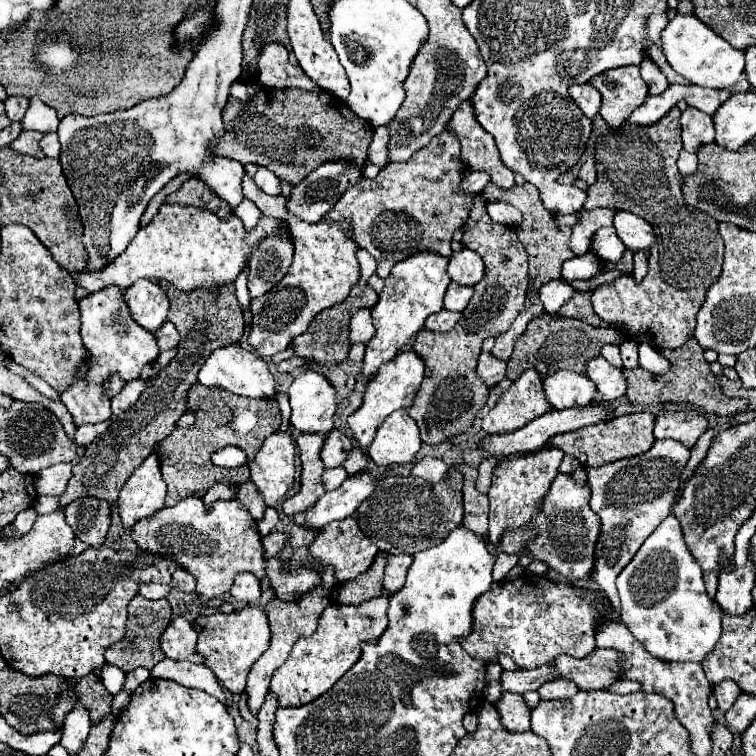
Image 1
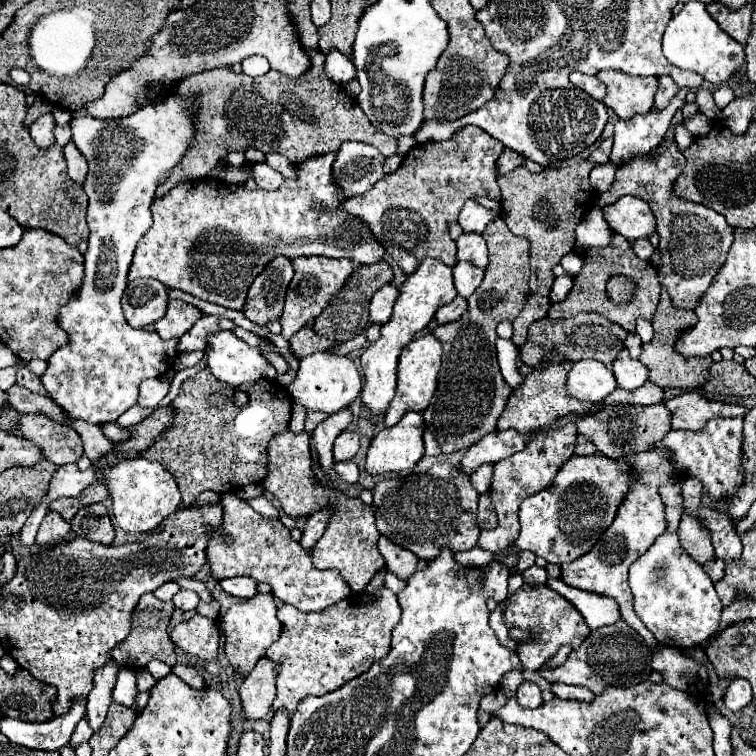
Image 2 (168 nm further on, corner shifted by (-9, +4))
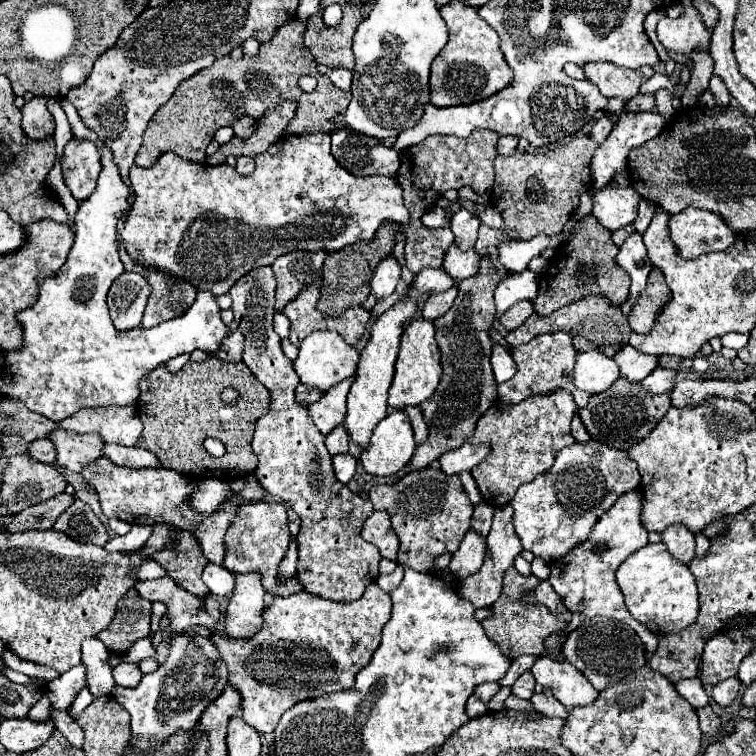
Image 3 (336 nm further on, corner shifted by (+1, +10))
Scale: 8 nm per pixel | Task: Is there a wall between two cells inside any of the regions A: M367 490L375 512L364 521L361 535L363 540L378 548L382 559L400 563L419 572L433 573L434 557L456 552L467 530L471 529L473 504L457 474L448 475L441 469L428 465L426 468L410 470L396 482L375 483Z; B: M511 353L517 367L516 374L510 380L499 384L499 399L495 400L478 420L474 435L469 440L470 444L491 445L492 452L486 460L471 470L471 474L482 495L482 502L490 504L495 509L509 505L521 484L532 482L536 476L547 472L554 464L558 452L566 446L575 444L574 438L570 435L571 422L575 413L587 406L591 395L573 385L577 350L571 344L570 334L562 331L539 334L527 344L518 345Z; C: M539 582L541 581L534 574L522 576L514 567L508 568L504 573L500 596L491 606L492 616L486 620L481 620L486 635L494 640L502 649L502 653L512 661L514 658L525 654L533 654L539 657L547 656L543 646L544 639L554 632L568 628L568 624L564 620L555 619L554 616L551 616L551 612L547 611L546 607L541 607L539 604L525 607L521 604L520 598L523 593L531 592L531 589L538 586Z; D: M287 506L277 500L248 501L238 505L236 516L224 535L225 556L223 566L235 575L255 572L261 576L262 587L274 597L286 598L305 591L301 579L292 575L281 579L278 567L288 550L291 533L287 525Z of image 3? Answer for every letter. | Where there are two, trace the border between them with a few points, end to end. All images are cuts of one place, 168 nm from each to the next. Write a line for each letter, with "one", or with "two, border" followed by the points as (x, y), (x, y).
A: two, border (375, 511), (383, 510), (389, 516), (391, 527), (399, 540), (397, 561)
B: two, border (499, 399), (515, 403), (526, 396), (565, 388), (579, 408)
C: one
D: one

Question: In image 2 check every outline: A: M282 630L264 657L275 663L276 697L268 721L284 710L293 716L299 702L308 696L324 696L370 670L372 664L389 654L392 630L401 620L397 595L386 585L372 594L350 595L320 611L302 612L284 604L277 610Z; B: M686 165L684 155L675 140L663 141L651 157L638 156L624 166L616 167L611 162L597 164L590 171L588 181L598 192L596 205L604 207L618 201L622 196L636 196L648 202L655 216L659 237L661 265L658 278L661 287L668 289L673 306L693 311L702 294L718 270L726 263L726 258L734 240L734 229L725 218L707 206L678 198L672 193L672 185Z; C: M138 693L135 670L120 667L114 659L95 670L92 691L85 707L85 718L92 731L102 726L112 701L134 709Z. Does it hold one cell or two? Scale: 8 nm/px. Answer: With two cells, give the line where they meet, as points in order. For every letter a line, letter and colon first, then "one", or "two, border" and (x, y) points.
A: one
B: two, border (617, 167), (614, 172), (615, 178), (610, 187), (606, 191), (598, 193)
C: two, border (123, 668), (116, 675), (112, 690), (113, 700)

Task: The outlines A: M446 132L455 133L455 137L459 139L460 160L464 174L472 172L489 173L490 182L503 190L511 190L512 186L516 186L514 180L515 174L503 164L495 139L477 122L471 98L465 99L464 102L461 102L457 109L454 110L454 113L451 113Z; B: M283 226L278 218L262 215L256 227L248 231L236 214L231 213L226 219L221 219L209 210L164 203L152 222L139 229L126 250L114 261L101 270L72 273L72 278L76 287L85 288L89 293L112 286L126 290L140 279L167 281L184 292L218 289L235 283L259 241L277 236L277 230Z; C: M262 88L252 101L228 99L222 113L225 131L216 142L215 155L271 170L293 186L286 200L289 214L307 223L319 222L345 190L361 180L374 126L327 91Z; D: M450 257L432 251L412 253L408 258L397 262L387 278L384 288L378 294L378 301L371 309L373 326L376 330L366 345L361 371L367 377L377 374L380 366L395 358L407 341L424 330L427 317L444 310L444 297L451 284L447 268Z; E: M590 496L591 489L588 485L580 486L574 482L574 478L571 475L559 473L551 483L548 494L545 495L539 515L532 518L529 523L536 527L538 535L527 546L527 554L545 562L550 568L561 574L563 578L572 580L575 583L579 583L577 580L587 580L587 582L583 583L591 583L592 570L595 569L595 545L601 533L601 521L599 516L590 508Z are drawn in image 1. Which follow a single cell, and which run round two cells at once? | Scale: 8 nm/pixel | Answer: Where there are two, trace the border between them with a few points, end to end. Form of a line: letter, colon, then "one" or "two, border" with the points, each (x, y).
A: one
B: one
C: two, border (362, 168), (351, 165), (343, 160), (324, 161), (293, 186)
D: one
E: one

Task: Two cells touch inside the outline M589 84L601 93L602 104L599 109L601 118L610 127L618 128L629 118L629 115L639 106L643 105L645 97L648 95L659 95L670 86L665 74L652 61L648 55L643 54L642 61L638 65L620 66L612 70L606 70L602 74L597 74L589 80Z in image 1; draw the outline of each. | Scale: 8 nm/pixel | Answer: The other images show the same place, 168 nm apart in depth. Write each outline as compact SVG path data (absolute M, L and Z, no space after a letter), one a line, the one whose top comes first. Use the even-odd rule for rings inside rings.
M643 54L642 61L638 64L640 68L641 77L646 82L648 87L648 95L659 95L670 86L665 74L661 72L660 68L652 61L648 55Z
M638 65L606 70L593 76L589 84L601 93L599 114L610 127L622 126L648 96L648 87Z

